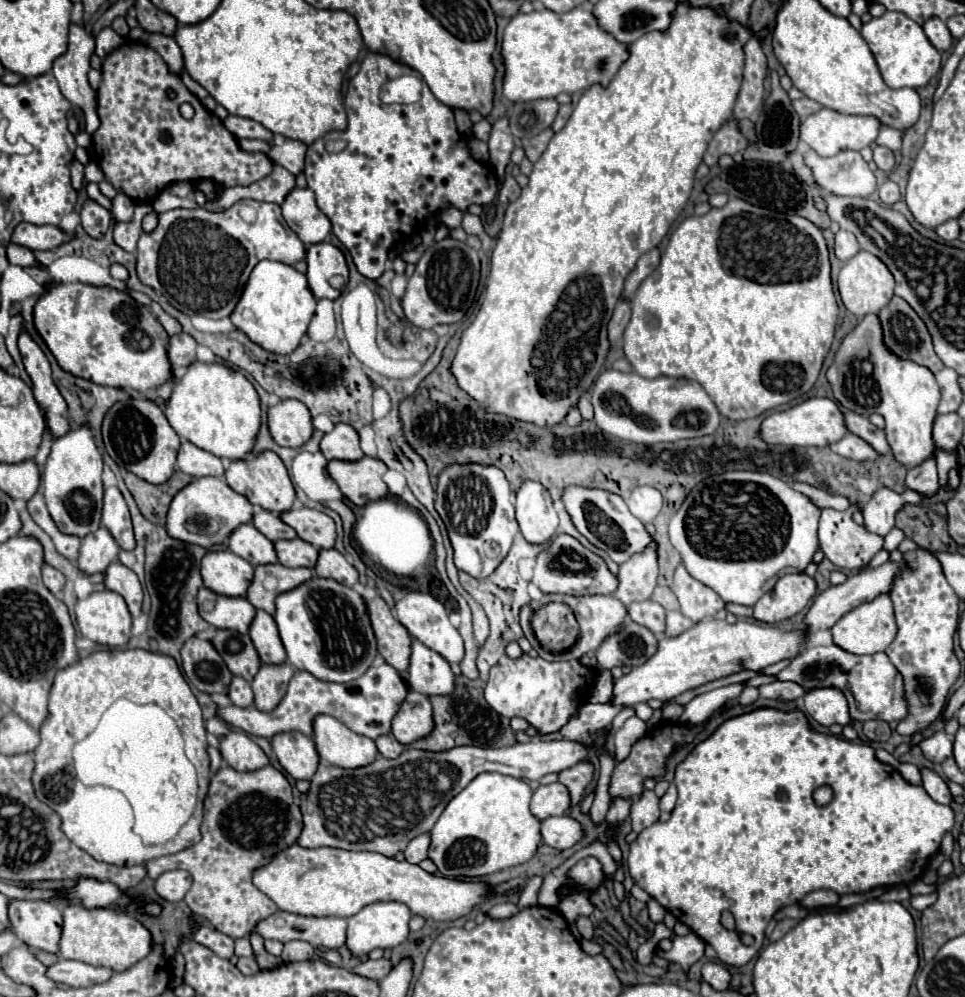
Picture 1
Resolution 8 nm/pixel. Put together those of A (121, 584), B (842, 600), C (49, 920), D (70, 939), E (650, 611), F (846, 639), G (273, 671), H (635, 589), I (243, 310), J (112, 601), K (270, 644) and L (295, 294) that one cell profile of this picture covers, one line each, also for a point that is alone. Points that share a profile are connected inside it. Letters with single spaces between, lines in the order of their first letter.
A
B
C
D
E
F
G
H
I L
J
K

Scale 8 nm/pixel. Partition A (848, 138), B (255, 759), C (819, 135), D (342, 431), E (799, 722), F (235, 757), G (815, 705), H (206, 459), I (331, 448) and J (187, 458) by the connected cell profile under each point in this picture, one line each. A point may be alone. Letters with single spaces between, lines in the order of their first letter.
A C
B F
D I
E
G
H J

